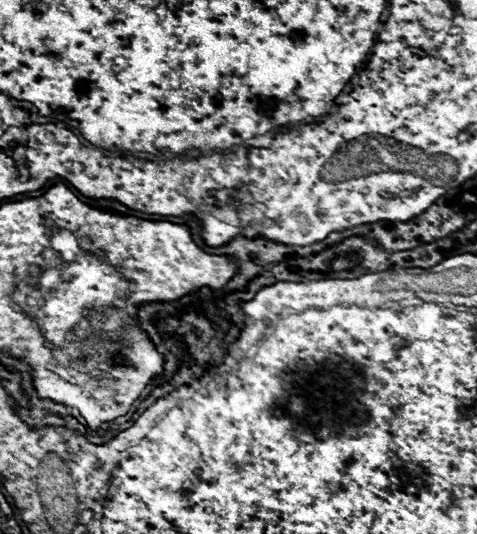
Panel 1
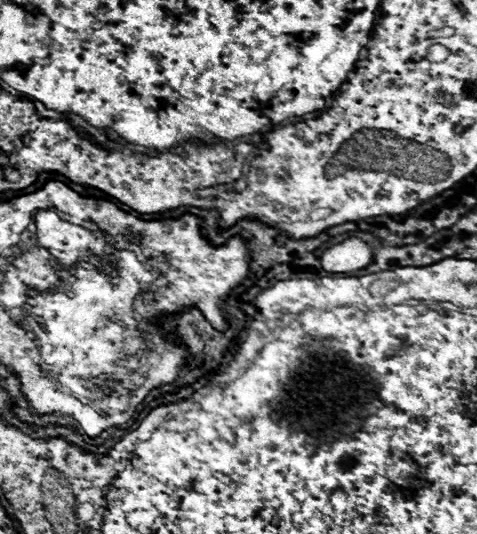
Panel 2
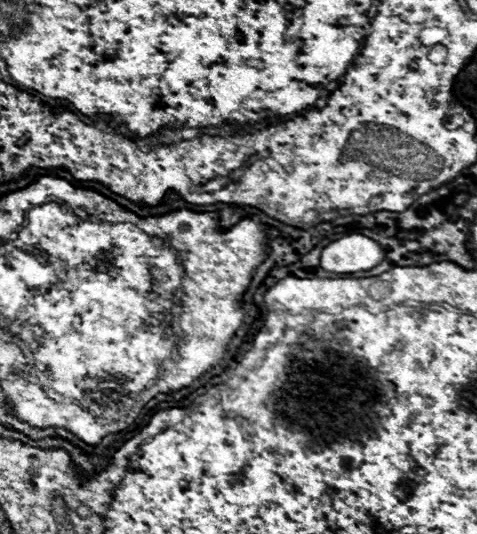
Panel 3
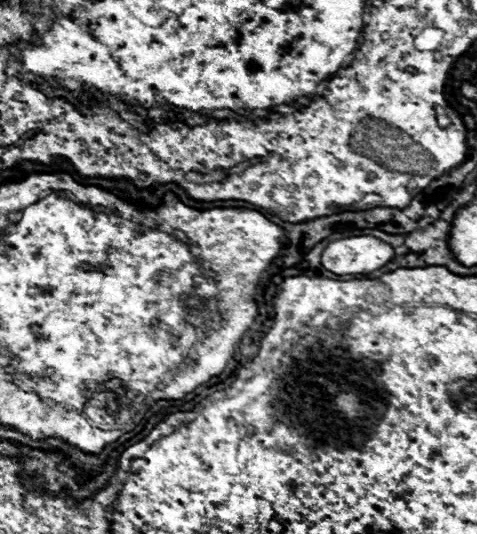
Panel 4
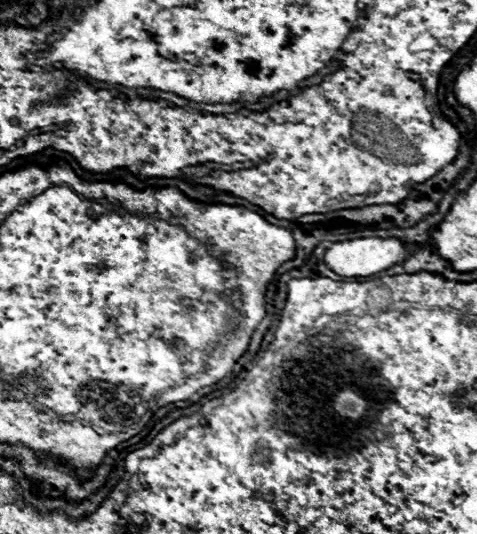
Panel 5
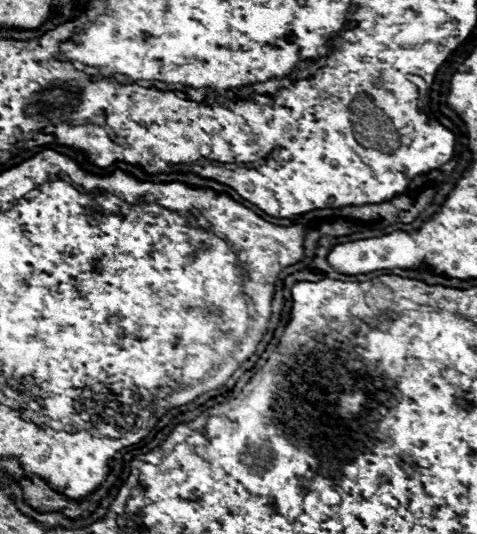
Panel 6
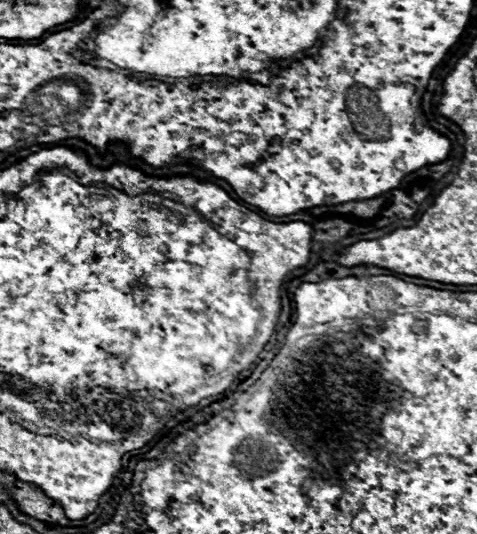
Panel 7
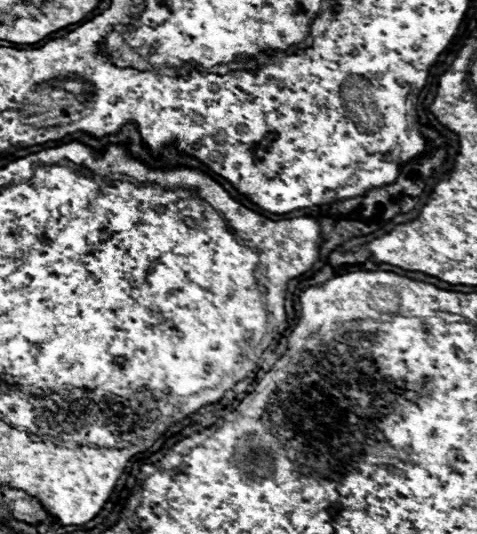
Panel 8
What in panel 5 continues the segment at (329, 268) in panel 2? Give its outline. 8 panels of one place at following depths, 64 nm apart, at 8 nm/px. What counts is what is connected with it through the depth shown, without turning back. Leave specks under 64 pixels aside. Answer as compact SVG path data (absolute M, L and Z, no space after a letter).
M356 238L334 242L326 254L326 266L340 276L370 276L402 264L410 248L400 238Z

